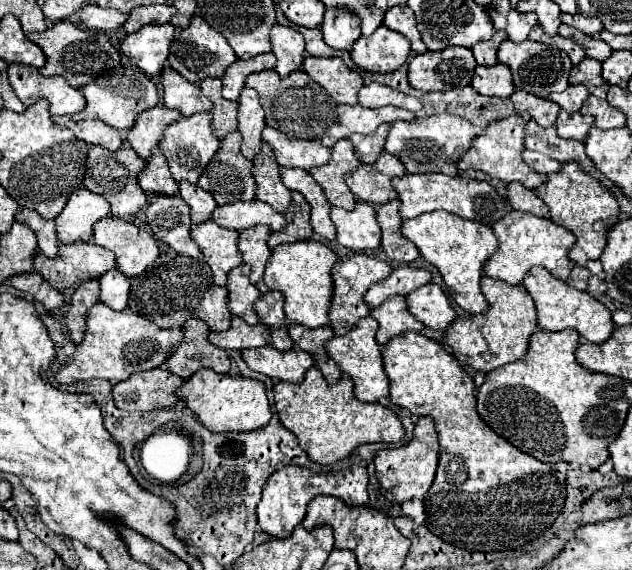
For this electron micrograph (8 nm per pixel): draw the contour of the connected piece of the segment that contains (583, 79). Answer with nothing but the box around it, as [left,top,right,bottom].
[569,57,609,99]

